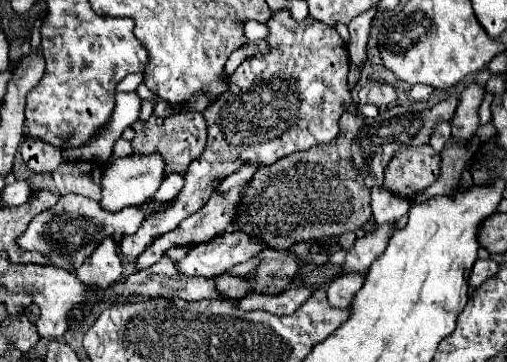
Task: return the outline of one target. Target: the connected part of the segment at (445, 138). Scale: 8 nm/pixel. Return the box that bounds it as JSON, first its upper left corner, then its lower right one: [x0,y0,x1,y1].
[429,123,451,151]

